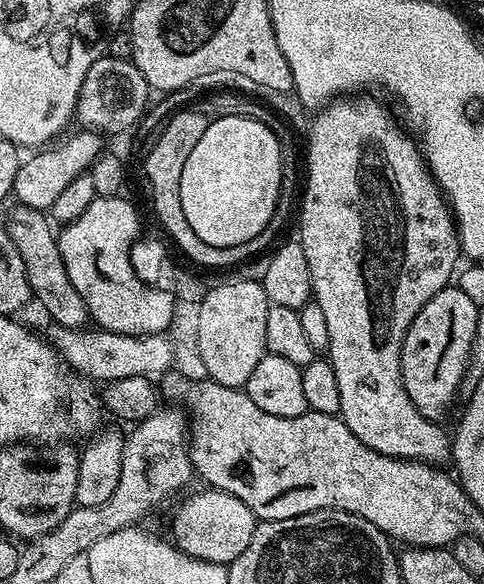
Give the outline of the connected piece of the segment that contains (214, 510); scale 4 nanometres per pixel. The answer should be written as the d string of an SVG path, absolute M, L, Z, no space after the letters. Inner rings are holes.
M203 489L197 495L192 495L176 511L176 516L172 519L171 542L179 551L185 551L190 557L210 561L211 563L230 564L237 559L250 545L250 537L254 537L254 529L257 525L257 517L254 512L246 506L238 497L234 497L225 491L215 489Z

